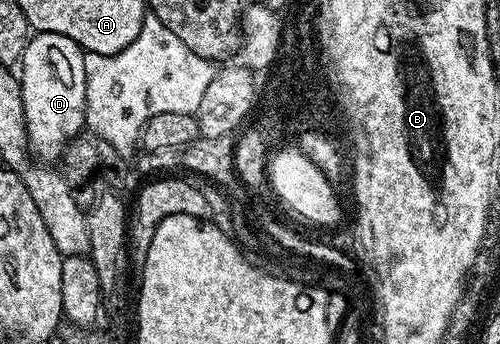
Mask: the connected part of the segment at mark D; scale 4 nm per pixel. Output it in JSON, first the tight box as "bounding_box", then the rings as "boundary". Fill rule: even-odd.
{"bounding_box":[18,32,88,162],"boundary":[[[53,32],[35,33],[24,47],[18,79],[30,151],[41,162],[59,161],[69,141],[85,131],[84,107],[88,79],[84,69],[84,53],[84,49],[70,38]]]}

